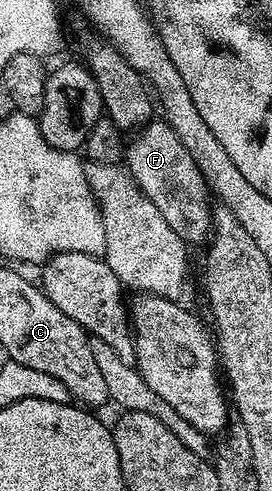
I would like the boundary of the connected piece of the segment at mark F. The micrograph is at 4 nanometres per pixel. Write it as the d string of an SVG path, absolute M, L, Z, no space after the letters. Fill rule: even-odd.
M152 121L130 136L125 147L125 170L134 179L145 197L157 205L157 213L169 221L169 229L184 243L204 244L210 236L212 204L207 204L209 188L197 169L189 149L181 145L181 137L166 121ZM159 122L159 123L158 123ZM131 139L131 143L130 143Z

